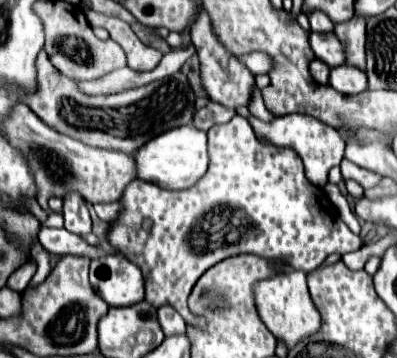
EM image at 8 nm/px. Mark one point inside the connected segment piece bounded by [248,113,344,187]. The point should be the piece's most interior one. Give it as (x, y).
(319, 146)

